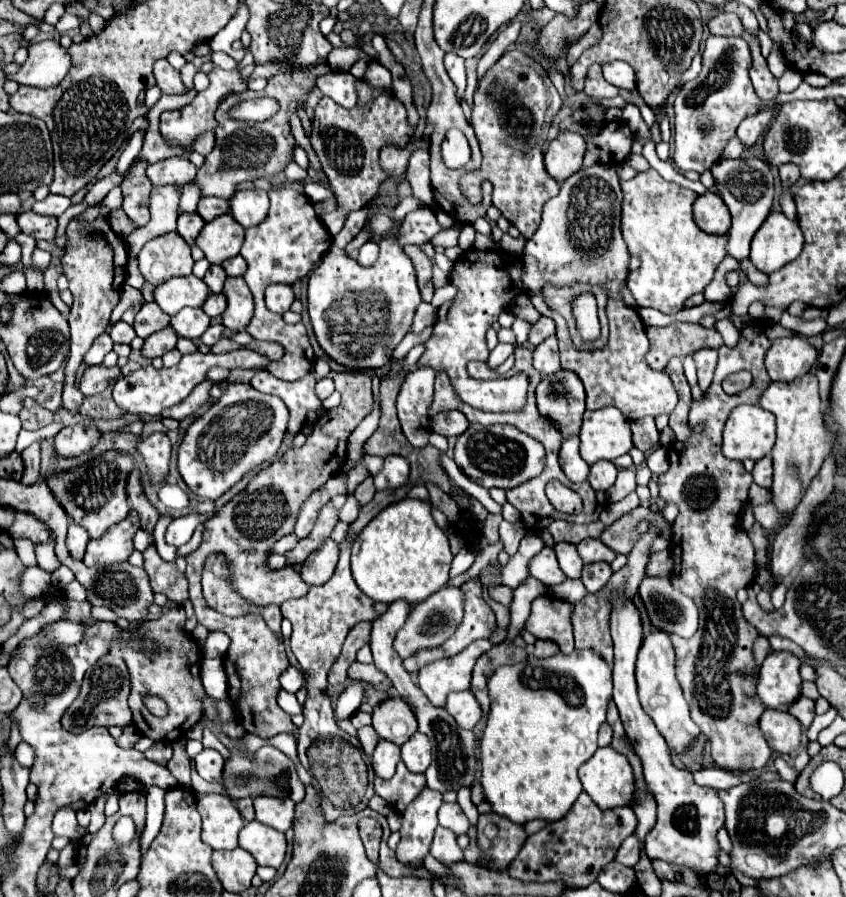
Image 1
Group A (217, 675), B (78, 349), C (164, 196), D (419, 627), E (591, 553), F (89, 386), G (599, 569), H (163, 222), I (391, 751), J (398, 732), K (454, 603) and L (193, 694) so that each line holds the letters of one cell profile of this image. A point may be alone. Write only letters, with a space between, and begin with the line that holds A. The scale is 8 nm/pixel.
A
B
C H
D K
E
F
G
I
J
L

